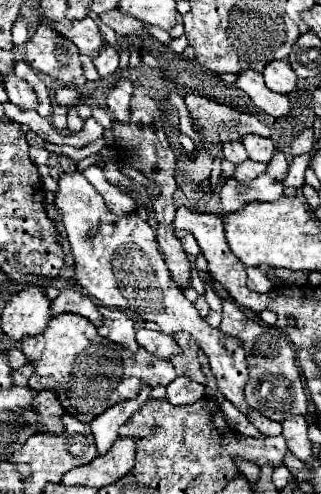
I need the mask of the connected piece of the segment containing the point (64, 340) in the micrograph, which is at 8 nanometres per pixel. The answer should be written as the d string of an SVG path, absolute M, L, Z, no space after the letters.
M63 313L51 319L47 331L21 339L23 353L29 359L35 359L35 375L31 377L31 387L53 389L67 413L79 417L83 423L89 423L95 415L111 407L111 403L119 399L131 399L139 393L143 383L169 385L177 373L169 359L159 359L141 349L139 353L131 353L109 339L97 333L97 327L75 313Z

